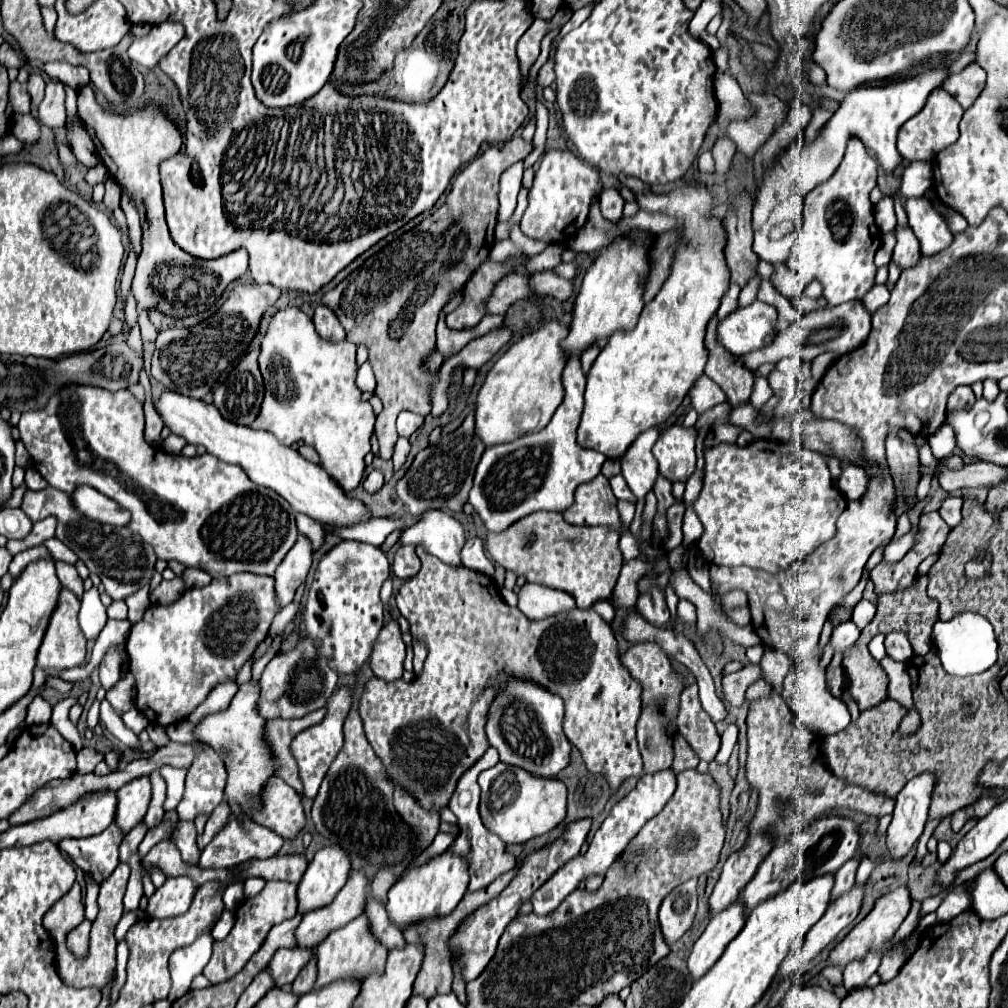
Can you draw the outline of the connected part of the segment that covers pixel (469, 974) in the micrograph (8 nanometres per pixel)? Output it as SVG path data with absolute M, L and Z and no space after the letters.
M575 822L575 824L569 824L569 828L563 832L563 836L559 840L555 840L547 848L541 848L541 850L529 854L523 860L523 864L519 868L519 874L511 880L511 884L497 898L493 898L491 902L487 902L481 908L477 908L473 914L469 914L465 918L465 922L457 928L455 936L451 938L451 950L461 950L461 956L465 958L465 980L467 982L475 980L485 970L485 966L489 964L489 960L493 958L493 954L497 950L497 942L499 942L503 930L517 916L519 906L525 900L529 900L531 894L539 886L543 886L545 880L551 878L553 872L557 872L565 862L569 862L571 858L575 858L581 852L581 846L585 844L585 838L589 834L589 828L591 828L591 822Z

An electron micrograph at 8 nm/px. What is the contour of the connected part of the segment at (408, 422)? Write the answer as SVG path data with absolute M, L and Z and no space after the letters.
M399 414L397 417L397 434L403 438L411 438L417 428L421 428L423 424L423 416L419 414Z

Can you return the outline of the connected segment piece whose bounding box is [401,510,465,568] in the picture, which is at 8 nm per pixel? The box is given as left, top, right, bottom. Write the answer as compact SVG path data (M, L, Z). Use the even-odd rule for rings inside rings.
M429 510L423 514L421 522L407 528L401 536L403 544L419 546L423 544L427 552L441 558L447 566L461 568L461 550L465 546L463 526L441 510Z

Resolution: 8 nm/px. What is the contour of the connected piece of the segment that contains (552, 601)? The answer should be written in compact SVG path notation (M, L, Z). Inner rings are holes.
M523 584L519 590L517 608L529 620L543 620L545 616L553 616L561 610L573 610L575 602L569 594L561 590L547 588L541 584Z

